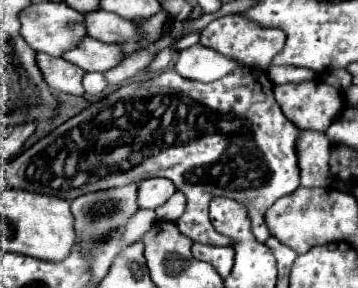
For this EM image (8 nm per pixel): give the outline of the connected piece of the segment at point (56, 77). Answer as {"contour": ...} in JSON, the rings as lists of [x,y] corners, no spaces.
{"contour":[[[36,53],[36,61],[48,87],[56,89],[58,93],[70,93],[70,95],[84,93],[80,83],[84,71],[80,67],[76,67],[74,63],[68,63],[62,57],[50,57],[46,53]]]}

